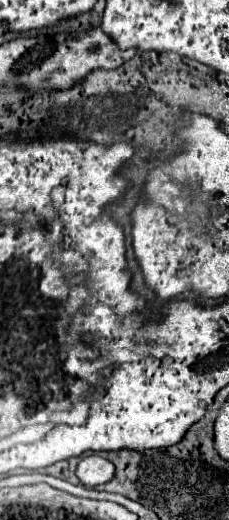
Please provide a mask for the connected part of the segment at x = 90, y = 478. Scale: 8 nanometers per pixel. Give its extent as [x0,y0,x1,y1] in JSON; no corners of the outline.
[77,454,115,488]

